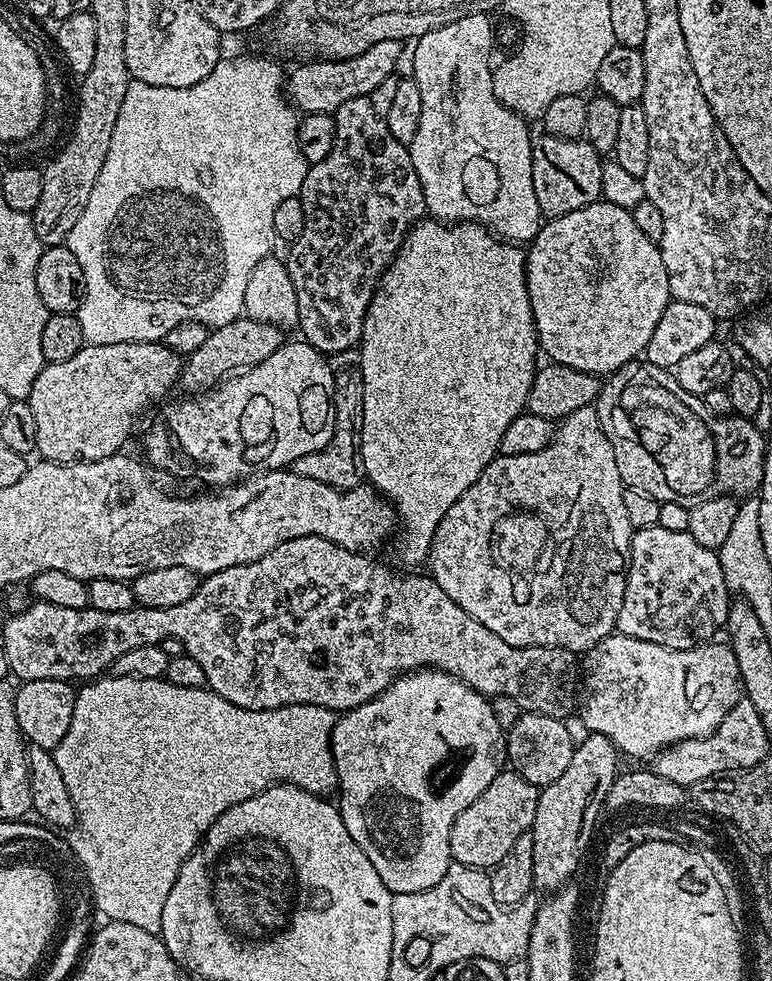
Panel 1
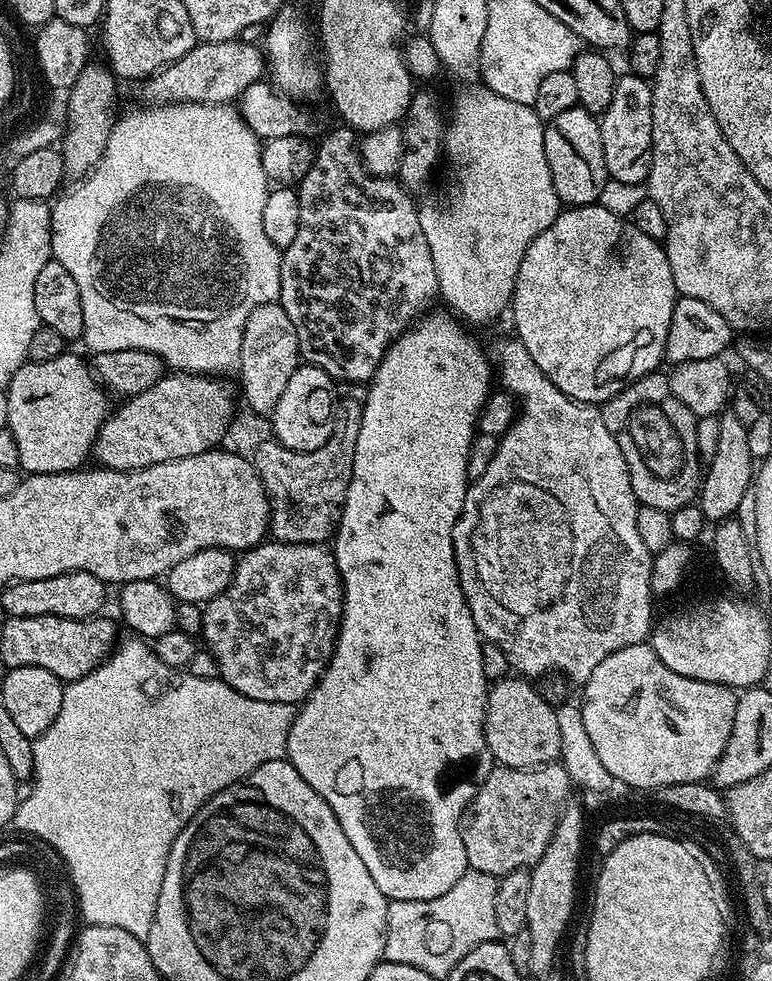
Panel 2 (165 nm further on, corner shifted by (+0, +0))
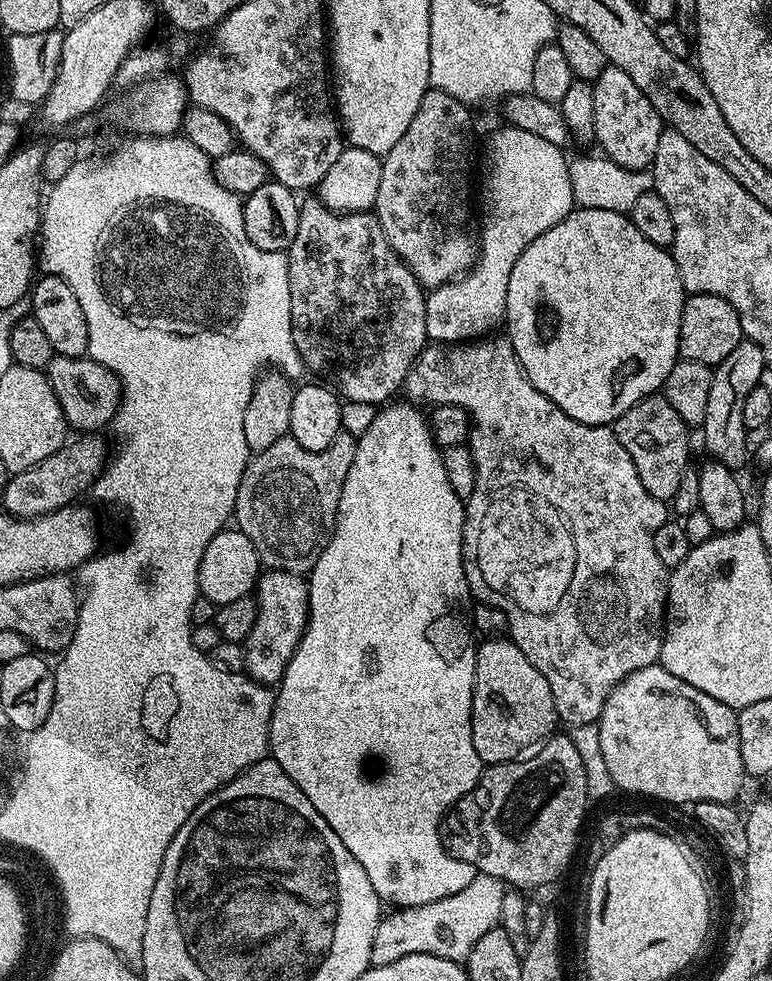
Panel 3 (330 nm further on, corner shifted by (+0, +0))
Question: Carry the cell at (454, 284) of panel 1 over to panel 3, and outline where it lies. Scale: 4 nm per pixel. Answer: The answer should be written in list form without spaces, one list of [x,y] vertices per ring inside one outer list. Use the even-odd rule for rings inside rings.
[[[396,403],[381,407],[377,411],[380,413],[365,426],[364,433],[359,433],[354,462],[350,462],[350,474],[346,474],[346,482],[342,486],[332,537],[318,562],[307,573],[308,630],[302,634],[298,650],[294,650],[294,658],[290,658],[284,676],[275,689],[268,750],[271,759],[286,770],[294,786],[298,786],[298,790],[310,798],[310,806],[314,806],[314,810],[326,818],[330,830],[342,838],[342,846],[346,846],[346,850],[350,850],[350,854],[362,862],[362,870],[366,870],[366,878],[370,878],[370,886],[374,886],[381,901],[396,908],[413,908],[458,894],[458,890],[463,890],[478,874],[474,866],[449,856],[440,841],[440,824],[444,815],[479,782],[482,771],[478,750],[474,750],[472,741],[472,691],[478,640],[474,635],[471,614],[474,597],[468,589],[468,579],[464,573],[465,501],[460,500],[458,494],[450,490],[450,482],[446,482],[442,450],[432,440],[427,415],[423,411],[420,413],[415,403]]]

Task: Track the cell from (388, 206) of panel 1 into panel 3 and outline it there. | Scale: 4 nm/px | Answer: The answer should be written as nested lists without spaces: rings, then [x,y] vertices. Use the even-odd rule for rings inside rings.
[[[319,198],[305,199],[301,203],[298,234],[294,234],[294,242],[286,255],[294,346],[298,346],[305,369],[309,373],[321,372],[329,376],[345,401],[387,405],[395,397],[392,395],[403,389],[404,379],[420,357],[420,351],[429,343],[426,292],[418,278],[414,278],[406,262],[402,262],[400,255],[390,246],[371,211],[331,212]]]

